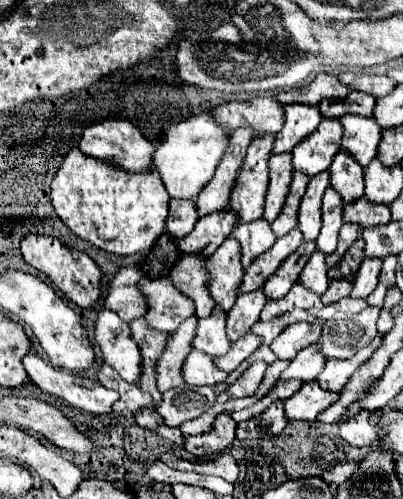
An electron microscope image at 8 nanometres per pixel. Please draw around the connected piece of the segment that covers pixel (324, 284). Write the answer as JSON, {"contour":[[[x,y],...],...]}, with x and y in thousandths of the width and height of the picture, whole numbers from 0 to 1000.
{"contour":[[[777,507],[777,515],[762,523],[752,535],[742,563],[762,571],[762,579],[777,579],[787,591],[801,591],[816,575],[816,555],[811,555],[811,531],[806,531],[806,511],[801,507]]]}

